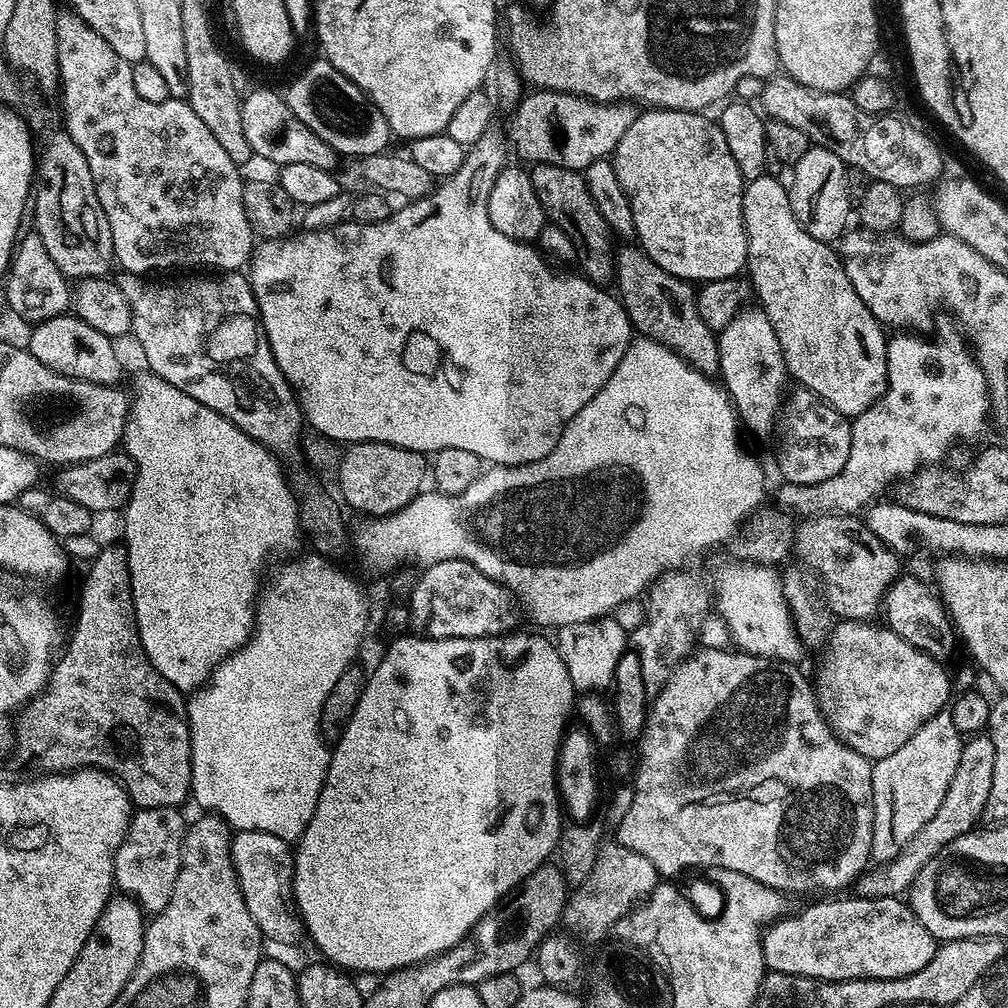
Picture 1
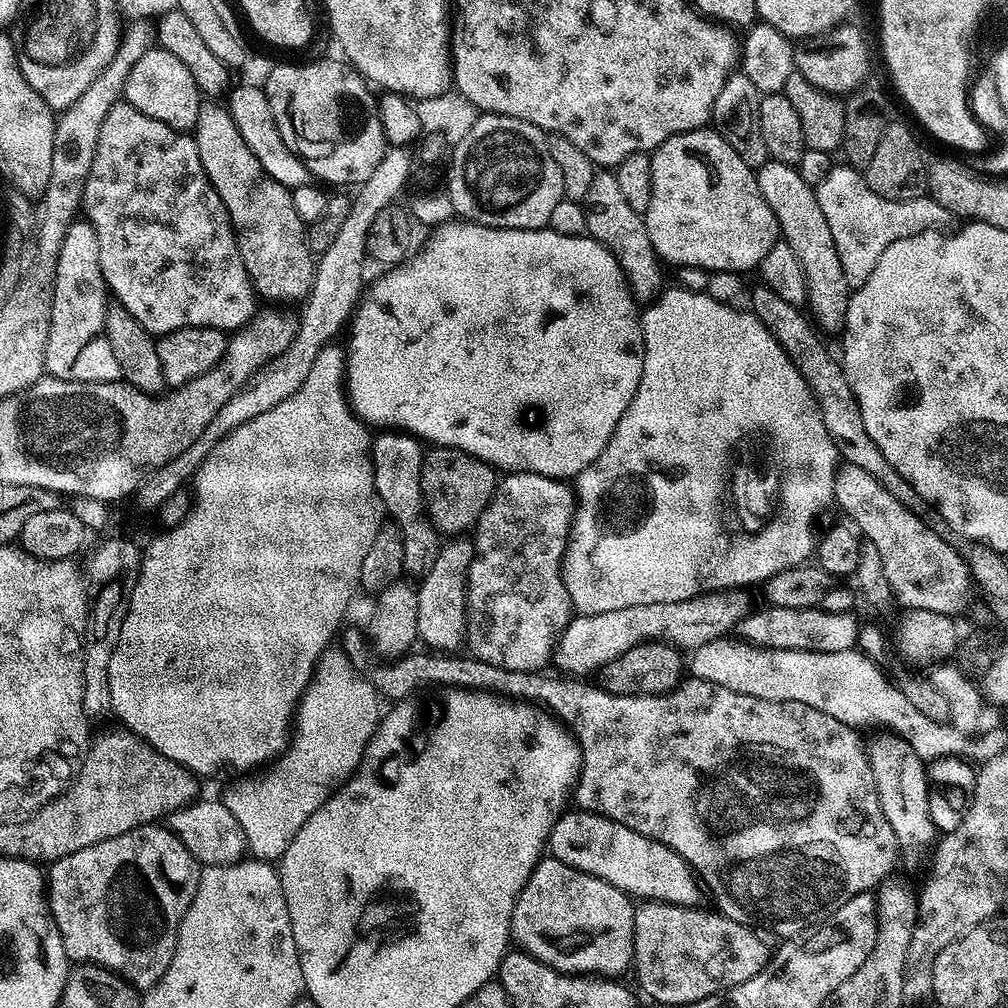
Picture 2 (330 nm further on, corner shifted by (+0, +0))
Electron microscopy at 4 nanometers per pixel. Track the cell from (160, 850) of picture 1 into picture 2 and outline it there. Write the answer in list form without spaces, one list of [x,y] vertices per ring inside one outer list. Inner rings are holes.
[[[159,823],[143,824],[134,830],[126,830],[126,834],[118,834],[118,838],[106,838],[106,842],[98,842],[94,846],[86,846],[86,850],[74,850],[74,854],[66,854],[66,858],[52,861],[46,872],[46,891],[48,904],[52,907],[52,917],[62,934],[62,946],[66,946],[69,961],[77,965],[94,964],[98,968],[107,968],[122,979],[127,980],[137,990],[147,990],[166,974],[166,966],[170,966],[170,958],[174,958],[176,939],[182,918],[190,906],[192,896],[196,892],[196,883],[200,877],[198,862],[186,850],[186,846],[172,833],[171,828]]]

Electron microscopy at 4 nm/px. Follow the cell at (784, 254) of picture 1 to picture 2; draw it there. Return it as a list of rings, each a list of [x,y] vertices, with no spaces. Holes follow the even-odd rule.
[[[771,158],[761,168],[755,169],[755,173],[762,198],[766,198],[766,206],[770,206],[770,210],[774,210],[774,218],[778,218],[781,237],[790,250],[794,250],[794,258],[798,258],[804,271],[808,287],[806,304],[812,307],[811,319],[825,333],[839,333],[844,326],[850,289],[842,274],[842,262],[838,262],[838,250],[834,250],[830,226],[826,226],[822,206],[818,206],[815,187],[802,178],[799,167]]]

